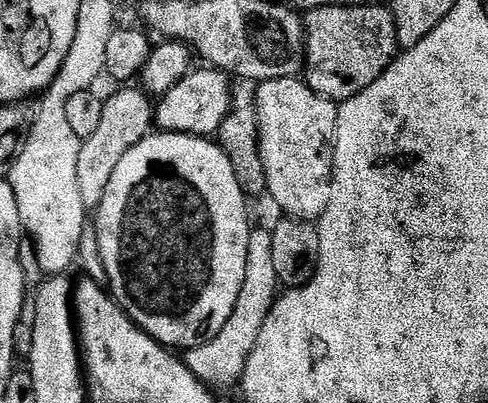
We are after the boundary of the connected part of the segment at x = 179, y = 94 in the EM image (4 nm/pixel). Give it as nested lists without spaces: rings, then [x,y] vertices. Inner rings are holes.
[[[211,67],[193,68],[168,93],[159,98],[154,109],[154,121],[165,133],[189,133],[192,137],[219,134],[222,123],[234,108],[232,85],[228,74]]]

